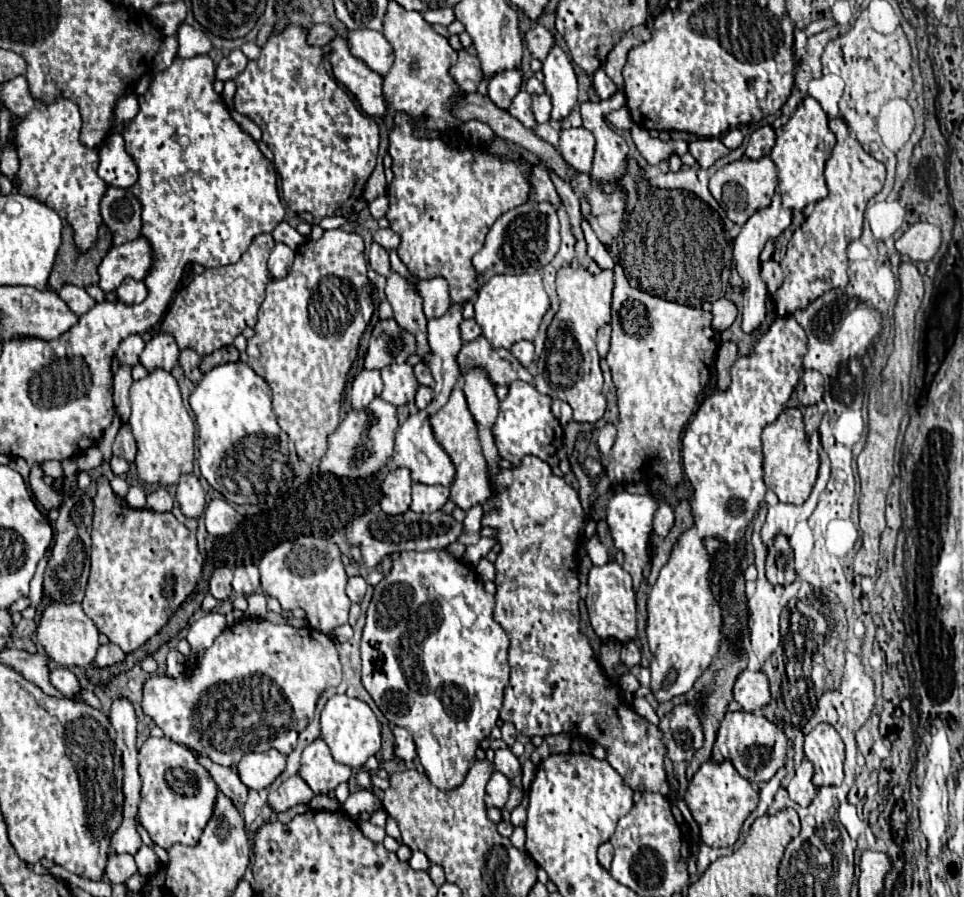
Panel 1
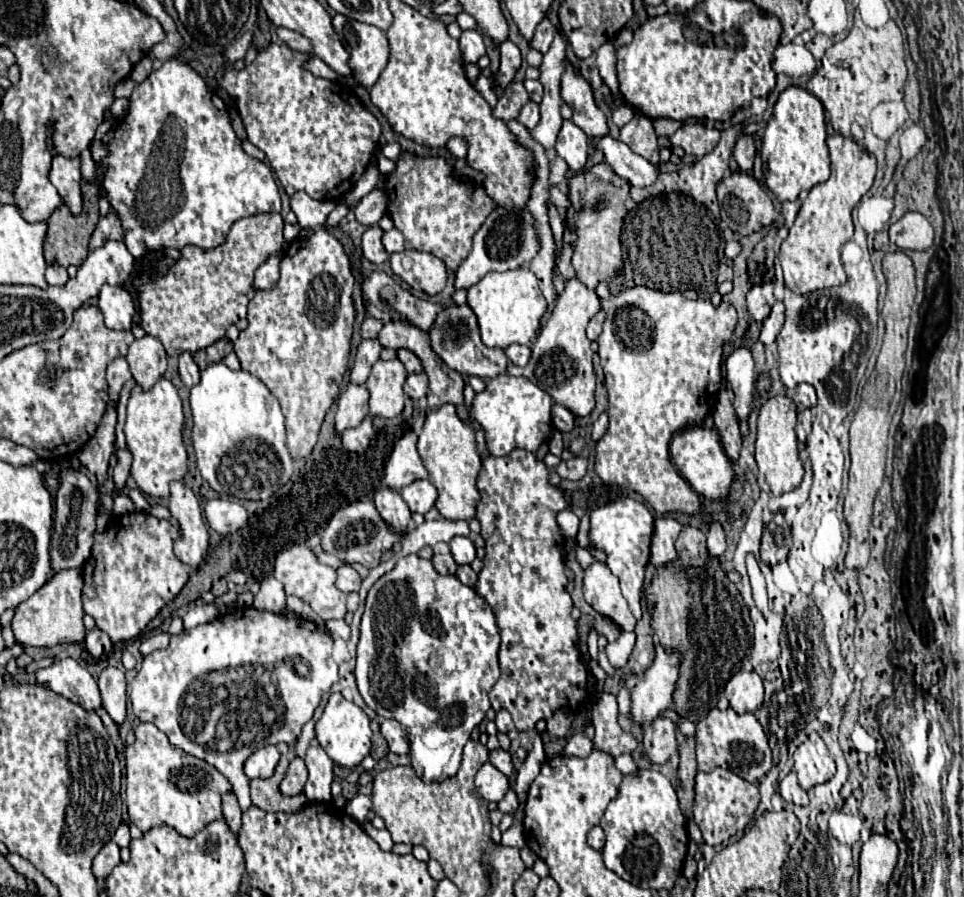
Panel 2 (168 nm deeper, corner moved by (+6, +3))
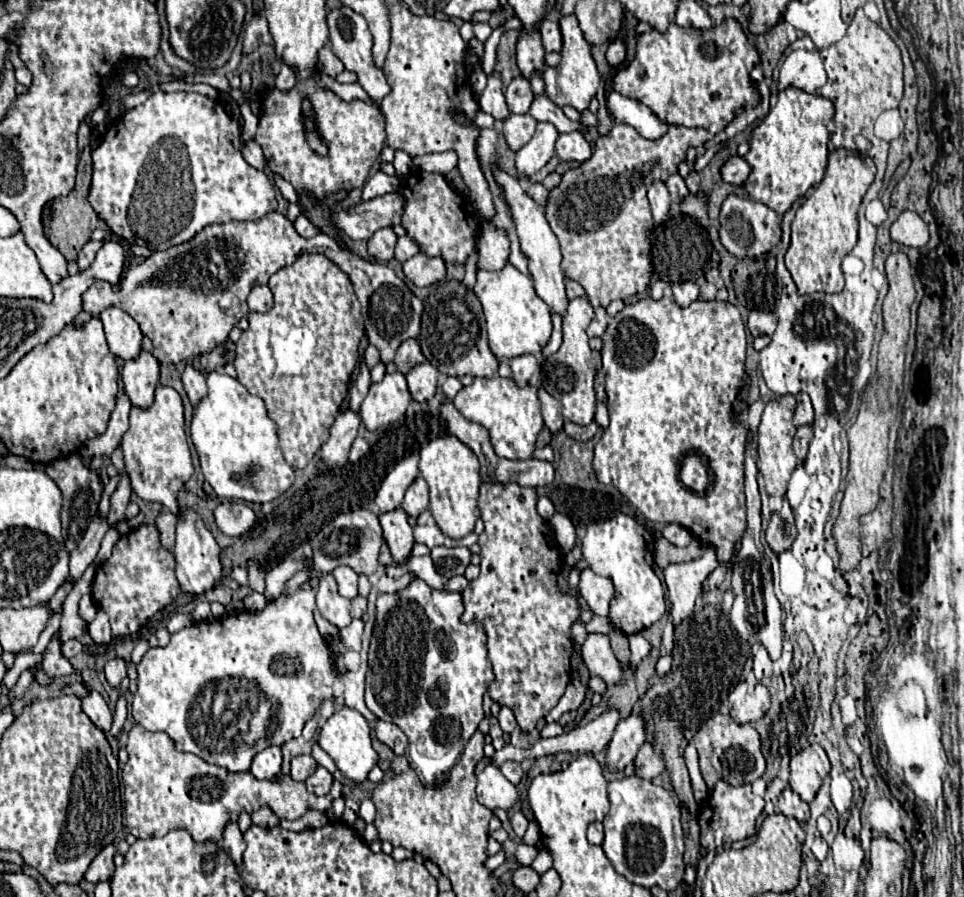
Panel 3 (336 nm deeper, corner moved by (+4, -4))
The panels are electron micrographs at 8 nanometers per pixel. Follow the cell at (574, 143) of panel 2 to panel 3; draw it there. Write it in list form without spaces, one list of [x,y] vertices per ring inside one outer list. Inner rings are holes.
[[[579,130],[559,134],[555,142],[555,152],[563,162],[585,162],[591,158],[591,144],[585,140],[585,134]]]

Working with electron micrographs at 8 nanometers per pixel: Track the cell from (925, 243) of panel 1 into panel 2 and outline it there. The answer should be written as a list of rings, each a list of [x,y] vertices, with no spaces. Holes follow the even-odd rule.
[[[905,213],[889,227],[889,239],[903,251],[927,251],[933,245],[933,227],[921,213]]]

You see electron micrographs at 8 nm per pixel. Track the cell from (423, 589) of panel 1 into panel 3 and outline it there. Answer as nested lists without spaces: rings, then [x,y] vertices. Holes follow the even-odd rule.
[[[413,578],[413,582],[397,594],[381,594],[377,598],[377,622],[369,648],[365,704],[377,718],[391,720],[407,736],[409,746],[405,758],[424,785],[447,778],[449,770],[459,760],[465,742],[473,736],[485,716],[483,694],[493,676],[485,636],[479,624],[461,624],[461,614],[463,598],[459,592],[433,590],[419,578]]]

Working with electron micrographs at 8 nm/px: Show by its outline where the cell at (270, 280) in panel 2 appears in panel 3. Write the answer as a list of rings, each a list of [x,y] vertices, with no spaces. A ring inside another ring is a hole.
[[[255,286],[247,296],[249,312],[269,312],[271,304],[273,304],[273,296],[267,286]]]

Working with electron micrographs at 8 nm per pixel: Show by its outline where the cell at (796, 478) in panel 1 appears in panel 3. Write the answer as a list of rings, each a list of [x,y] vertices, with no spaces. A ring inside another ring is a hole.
[[[791,394],[787,396],[779,396],[775,400],[769,400],[763,416],[761,416],[761,424],[759,424],[759,434],[757,434],[757,468],[765,478],[765,490],[769,496],[779,496],[783,498],[787,492],[787,482],[795,470],[797,458],[793,454],[793,436],[795,436],[795,426],[791,422],[793,418],[793,410],[795,410],[795,398]]]

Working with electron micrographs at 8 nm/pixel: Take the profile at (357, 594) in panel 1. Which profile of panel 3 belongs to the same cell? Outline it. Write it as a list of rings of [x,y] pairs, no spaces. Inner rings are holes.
[[[337,566],[331,574],[337,580],[341,596],[345,596],[345,598],[355,598],[357,596],[357,572],[353,568]]]

